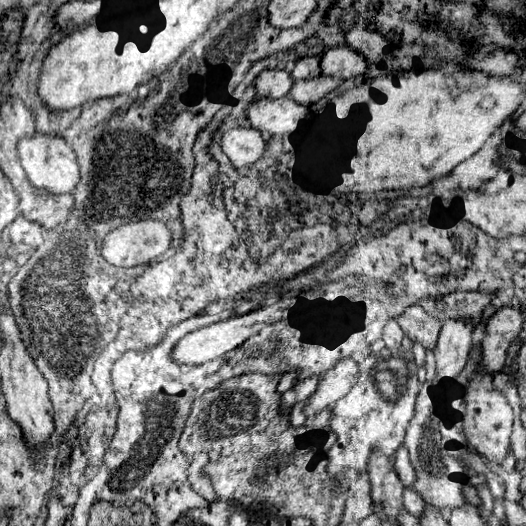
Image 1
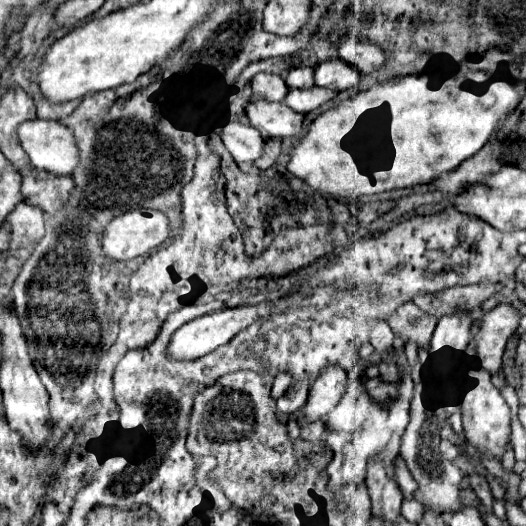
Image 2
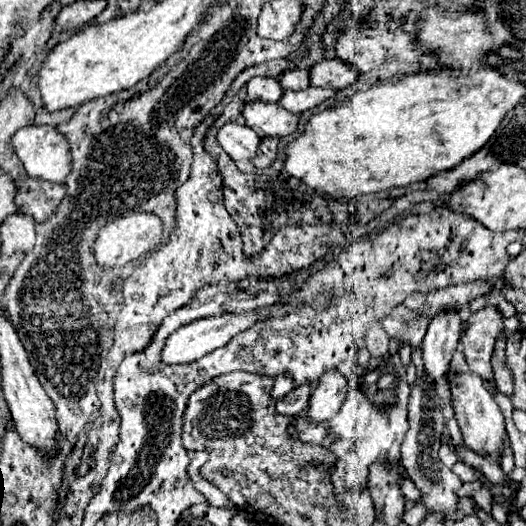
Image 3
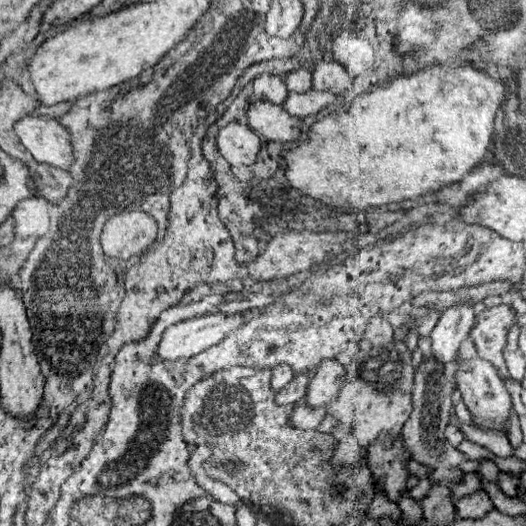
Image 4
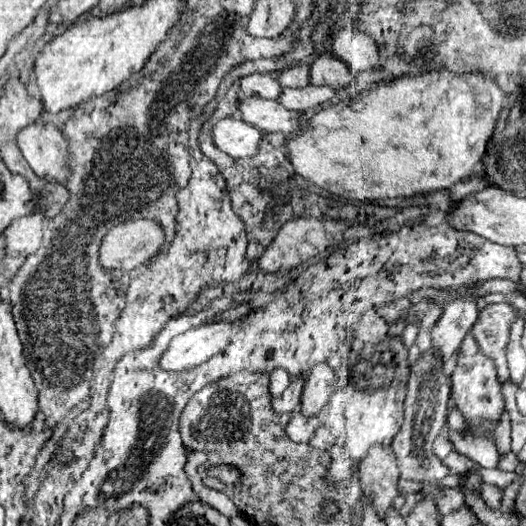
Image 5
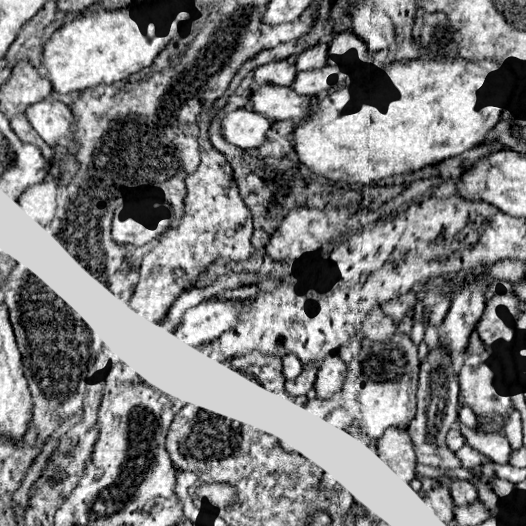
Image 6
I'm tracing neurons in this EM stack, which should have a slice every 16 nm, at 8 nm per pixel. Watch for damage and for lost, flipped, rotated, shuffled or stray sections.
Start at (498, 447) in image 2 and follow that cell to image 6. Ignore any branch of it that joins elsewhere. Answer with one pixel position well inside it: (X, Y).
(481, 384)

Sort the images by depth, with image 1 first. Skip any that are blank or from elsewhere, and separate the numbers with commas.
1, 2, 3, 4, 5, 6

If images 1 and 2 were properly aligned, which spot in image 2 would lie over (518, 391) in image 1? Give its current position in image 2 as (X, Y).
(516, 390)

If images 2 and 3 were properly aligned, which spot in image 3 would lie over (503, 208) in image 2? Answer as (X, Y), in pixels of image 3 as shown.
(497, 206)

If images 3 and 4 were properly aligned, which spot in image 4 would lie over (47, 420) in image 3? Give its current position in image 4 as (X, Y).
(35, 396)

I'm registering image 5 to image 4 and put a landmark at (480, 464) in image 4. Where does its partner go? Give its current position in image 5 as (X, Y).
(466, 477)

